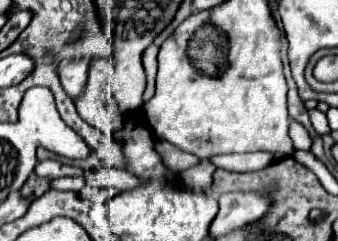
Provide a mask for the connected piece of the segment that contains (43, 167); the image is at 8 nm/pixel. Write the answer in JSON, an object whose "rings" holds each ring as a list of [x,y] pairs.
{"rings":[[[40,161],[36,165],[34,173],[38,177],[56,179],[56,177],[76,177],[76,175],[80,175],[80,169],[78,167],[70,167],[70,165],[62,165],[58,161]]]}

